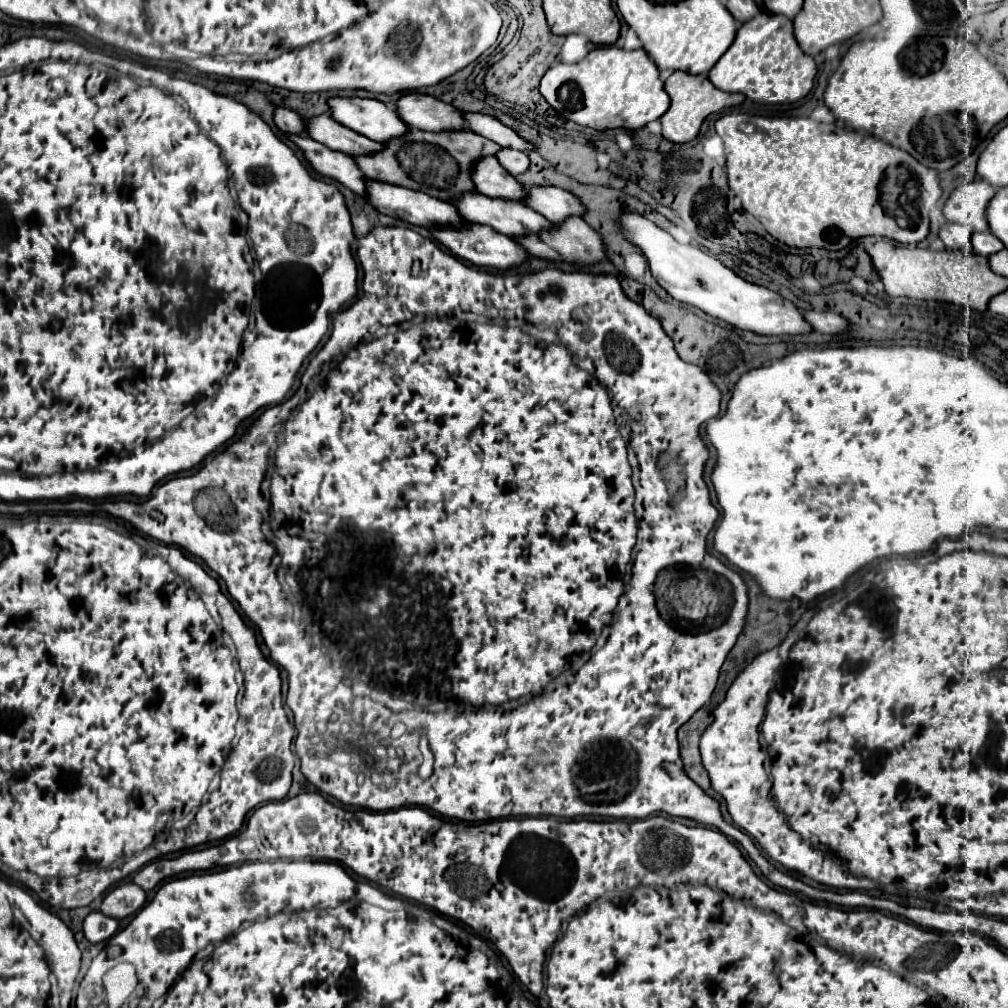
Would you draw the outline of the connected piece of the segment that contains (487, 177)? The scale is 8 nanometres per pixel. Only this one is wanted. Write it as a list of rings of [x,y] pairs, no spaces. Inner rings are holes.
[[[482,157],[472,171],[472,179],[476,183],[476,189],[482,195],[488,195],[492,199],[514,199],[522,201],[526,199],[526,187],[516,181],[500,163],[496,157]]]

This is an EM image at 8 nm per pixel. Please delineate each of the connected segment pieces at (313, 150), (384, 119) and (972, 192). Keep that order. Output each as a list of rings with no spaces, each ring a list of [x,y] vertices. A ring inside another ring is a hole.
[[[290,135],[290,139],[302,149],[306,161],[324,177],[336,179],[342,185],[346,185],[348,189],[352,189],[354,193],[366,197],[366,175],[362,175],[362,171],[358,171],[358,167],[354,167],[354,159],[350,159],[350,155],[332,151],[328,147],[324,147],[322,143],[310,139],[308,135]]]
[[[336,97],[330,99],[330,107],[332,117],[338,123],[380,143],[398,139],[406,135],[406,131],[410,131],[410,127],[398,117],[396,111],[388,109],[384,103],[376,99]]]
[[[982,179],[960,183],[944,205],[944,217],[970,227],[970,231],[988,231],[986,207],[994,193],[996,189]]]

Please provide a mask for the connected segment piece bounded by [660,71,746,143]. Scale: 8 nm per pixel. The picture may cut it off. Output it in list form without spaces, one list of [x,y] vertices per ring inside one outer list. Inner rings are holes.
[[[674,71],[666,83],[664,83],[664,89],[666,93],[670,95],[672,103],[670,103],[670,109],[662,115],[662,135],[664,139],[672,141],[672,143],[688,143],[692,141],[698,131],[700,131],[700,125],[702,121],[710,115],[710,113],[716,113],[720,109],[726,109],[726,107],[734,107],[734,105],[740,105],[746,97],[742,93],[726,93],[726,91],[720,91],[716,89],[710,81],[708,81],[708,75],[700,73],[700,75],[692,75],[692,73],[682,73],[682,71]]]

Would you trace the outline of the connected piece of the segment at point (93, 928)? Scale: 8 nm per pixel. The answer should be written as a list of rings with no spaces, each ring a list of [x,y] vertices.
[[[90,913],[86,919],[84,919],[84,935],[88,941],[92,943],[100,943],[100,941],[106,941],[110,939],[114,933],[118,931],[118,921],[116,919],[110,919],[102,913]]]

